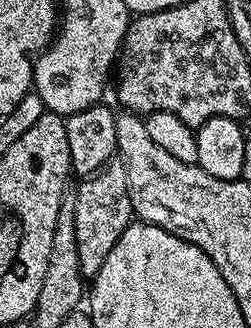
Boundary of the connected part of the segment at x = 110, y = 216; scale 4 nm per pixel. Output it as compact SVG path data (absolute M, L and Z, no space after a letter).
M113 160L103 167L99 173L79 183L74 192L74 231L78 246L78 264L85 279L91 280L106 264L106 256L110 256L110 248L118 244L118 236L126 232L126 228L134 221L134 211L130 200L128 174L124 163Z

